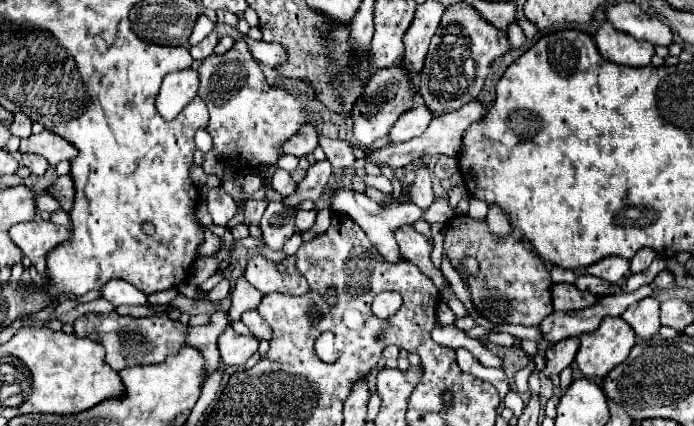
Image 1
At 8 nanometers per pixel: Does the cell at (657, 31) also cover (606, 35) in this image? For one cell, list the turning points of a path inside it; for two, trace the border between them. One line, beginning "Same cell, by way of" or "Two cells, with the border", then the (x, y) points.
Two cells, with the border (606, 22), (612, 24), (616, 29), (624, 31), (624, 33), (629, 33), (634, 39), (646, 40), (655, 46)

